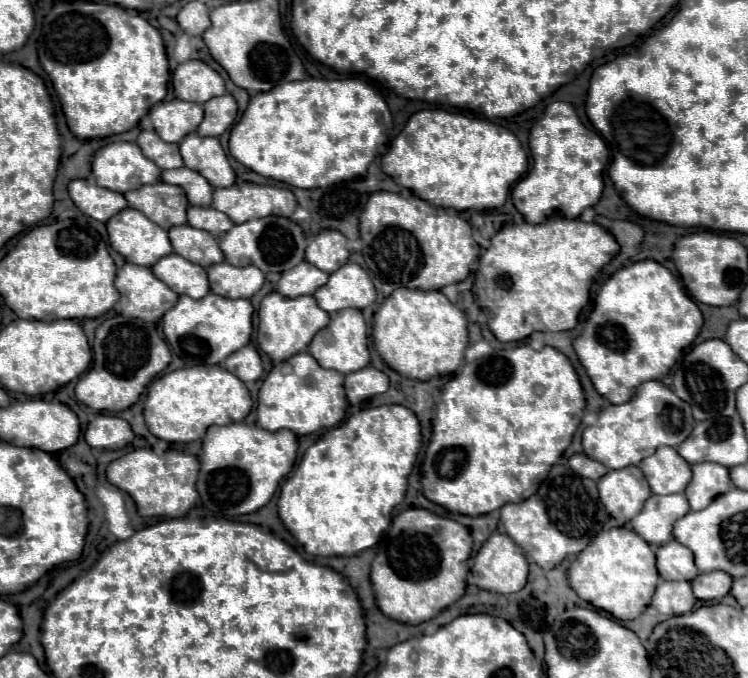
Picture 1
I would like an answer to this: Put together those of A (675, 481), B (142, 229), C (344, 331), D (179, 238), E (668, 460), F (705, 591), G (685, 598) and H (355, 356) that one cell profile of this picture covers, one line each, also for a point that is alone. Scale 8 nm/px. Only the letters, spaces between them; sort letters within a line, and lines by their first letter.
A E
B
C H
D
F
G

